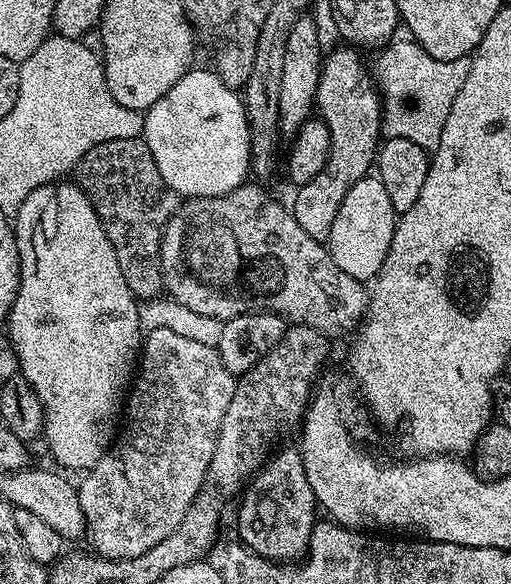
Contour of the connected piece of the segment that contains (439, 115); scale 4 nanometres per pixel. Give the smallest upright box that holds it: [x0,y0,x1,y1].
[373,39,471,153]

